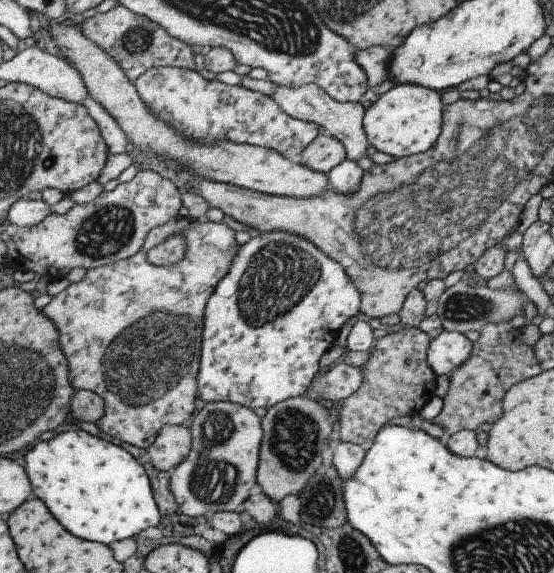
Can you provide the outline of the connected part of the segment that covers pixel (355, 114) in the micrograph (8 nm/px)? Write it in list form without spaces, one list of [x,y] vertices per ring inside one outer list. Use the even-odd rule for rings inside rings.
[[[309,83],[305,86],[292,89],[289,87],[275,86],[276,91],[273,98],[285,112],[292,117],[310,123],[317,123],[319,126],[329,131],[330,135],[337,137],[343,142],[344,151],[347,153],[349,160],[354,160],[365,156],[367,150],[367,139],[362,127],[362,116],[364,107],[359,103],[342,103],[335,100],[326,90],[315,83]]]

